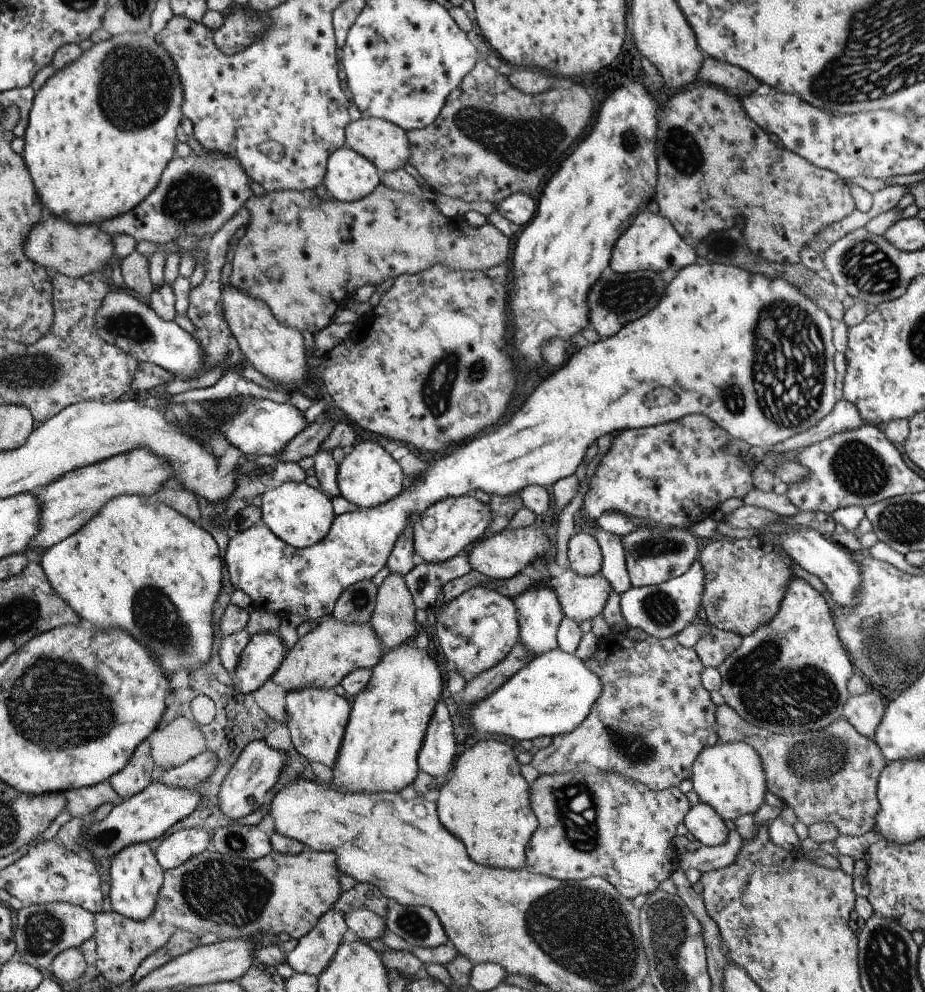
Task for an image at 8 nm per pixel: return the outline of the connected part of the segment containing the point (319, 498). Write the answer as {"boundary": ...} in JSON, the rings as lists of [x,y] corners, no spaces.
{"boundary":[[[289,481],[274,490],[266,490],[257,505],[260,508],[261,522],[285,544],[298,549],[320,543],[329,534],[336,518],[328,495],[308,486],[306,482]]]}

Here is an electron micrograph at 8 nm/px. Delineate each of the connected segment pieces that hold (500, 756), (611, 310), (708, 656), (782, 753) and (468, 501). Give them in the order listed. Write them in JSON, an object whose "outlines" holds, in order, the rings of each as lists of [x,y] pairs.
{"outlines":[[[[482,740],[458,758],[454,764],[455,776],[439,790],[436,800],[439,822],[450,834],[462,840],[468,857],[475,864],[507,870],[523,869],[526,865],[524,848],[536,831],[538,822],[530,808],[529,785],[521,776],[519,766],[512,746],[500,740]]],[[[644,270],[632,273],[614,273],[607,271],[604,276],[598,278],[588,294],[590,322],[596,328],[596,332],[600,334],[600,338],[611,338],[626,324],[654,311],[664,296],[666,288],[667,284],[660,272]]],[[[711,627],[704,632],[693,650],[701,664],[706,667],[718,667],[741,644],[742,637],[737,633]]],[[[727,705],[716,706],[715,720],[718,742],[745,743],[758,752],[764,766],[767,790],[779,796],[786,806],[792,808],[798,821],[808,827],[816,823],[834,824],[840,830],[840,835],[862,836],[874,828],[876,816],[880,812],[878,781],[887,764],[886,758],[872,738],[859,734],[843,717],[821,730],[789,734],[768,733],[757,728],[743,720]]],[[[472,495],[447,497],[432,504],[414,520],[413,552],[420,556],[424,563],[445,562],[457,556],[483,538],[491,522],[489,510],[489,504],[483,504]]]]}

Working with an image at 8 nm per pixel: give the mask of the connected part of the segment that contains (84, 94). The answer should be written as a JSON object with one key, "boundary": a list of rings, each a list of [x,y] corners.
{"boundary":[[[117,34],[112,38],[94,44],[92,48],[82,53],[82,56],[68,64],[64,69],[56,71],[54,76],[48,78],[40,90],[35,92],[33,106],[29,113],[28,127],[24,134],[24,151],[22,157],[29,166],[33,184],[37,186],[37,194],[41,197],[43,206],[49,214],[62,218],[73,224],[88,225],[100,220],[112,219],[124,215],[138,207],[149,196],[161,181],[165,169],[175,157],[176,132],[185,114],[183,112],[184,86],[181,84],[180,73],[178,73],[176,62],[162,44],[158,44],[148,34]]]}

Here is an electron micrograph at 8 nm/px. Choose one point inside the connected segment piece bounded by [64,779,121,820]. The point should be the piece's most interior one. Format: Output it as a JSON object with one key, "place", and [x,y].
{"place":[81,801]}

